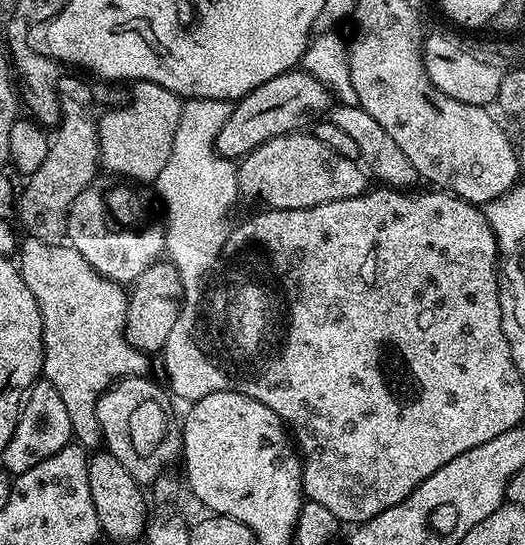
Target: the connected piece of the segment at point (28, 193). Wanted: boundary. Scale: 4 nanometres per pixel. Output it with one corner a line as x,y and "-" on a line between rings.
60,76
55,84
59,92
60,119
53,133
49,155
45,163
37,167
26,178
19,204
18,224
27,228
32,237
41,239
41,243
61,245
67,241
69,227
69,207
81,191
92,188
95,172
100,172
99,160
99,122
97,113
91,110
91,89
79,77

